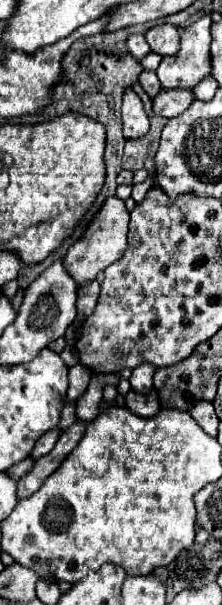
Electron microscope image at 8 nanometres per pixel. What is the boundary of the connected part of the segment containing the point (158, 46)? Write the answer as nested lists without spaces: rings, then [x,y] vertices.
[[[158,25],[146,33],[146,41],[154,53],[176,55],[180,47],[180,31],[174,25]]]

